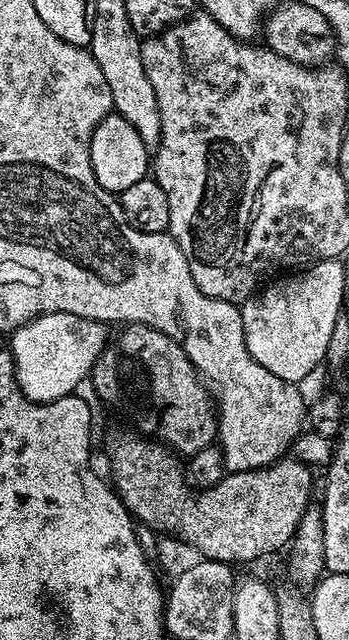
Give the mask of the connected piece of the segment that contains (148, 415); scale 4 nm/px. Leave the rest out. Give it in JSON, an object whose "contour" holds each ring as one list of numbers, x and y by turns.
{"contour":[[127,324,122,327,123,330,119,335,112,337,109,344,103,350,103,354,95,362,94,368,91,369,89,377,93,382,93,387,96,388,95,398,98,401,103,401,107,406,119,406,122,402,131,402,131,418,134,429,138,433,144,436,150,436,168,446,175,451,179,456,190,456,201,452,203,446,212,445,216,441,217,431,219,429,219,420,217,417,217,407,211,397,211,391,205,385,202,378,200,378,198,372,195,370,195,365,189,360,189,356,185,356,185,352,179,346,178,342,175,342,169,336,165,336,160,330,155,330,152,326,140,326,138,324]]}

